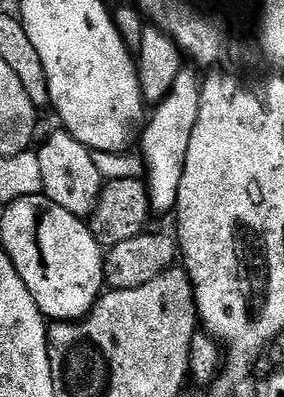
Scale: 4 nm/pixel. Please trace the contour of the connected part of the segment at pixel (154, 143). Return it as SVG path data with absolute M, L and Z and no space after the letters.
M181 68L168 94L153 108L156 109L153 113L151 110L141 132L138 152L144 159L148 198L153 214L171 214L176 208L182 171L186 171L186 151L190 147L190 135L194 131L194 123L198 123L201 84L201 74L195 68Z

